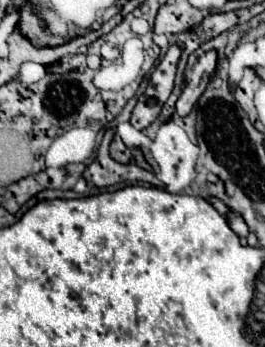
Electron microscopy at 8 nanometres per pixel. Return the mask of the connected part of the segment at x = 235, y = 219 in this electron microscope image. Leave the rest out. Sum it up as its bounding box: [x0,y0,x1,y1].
[225,211,249,237]

